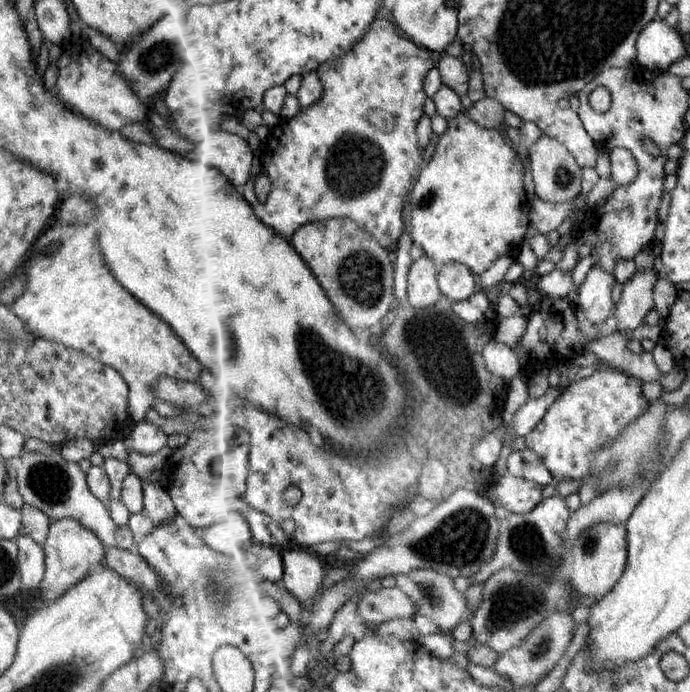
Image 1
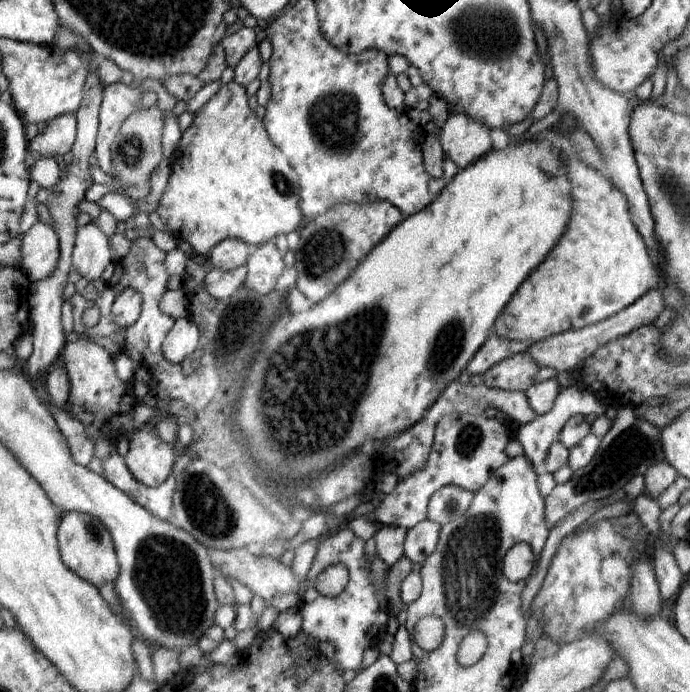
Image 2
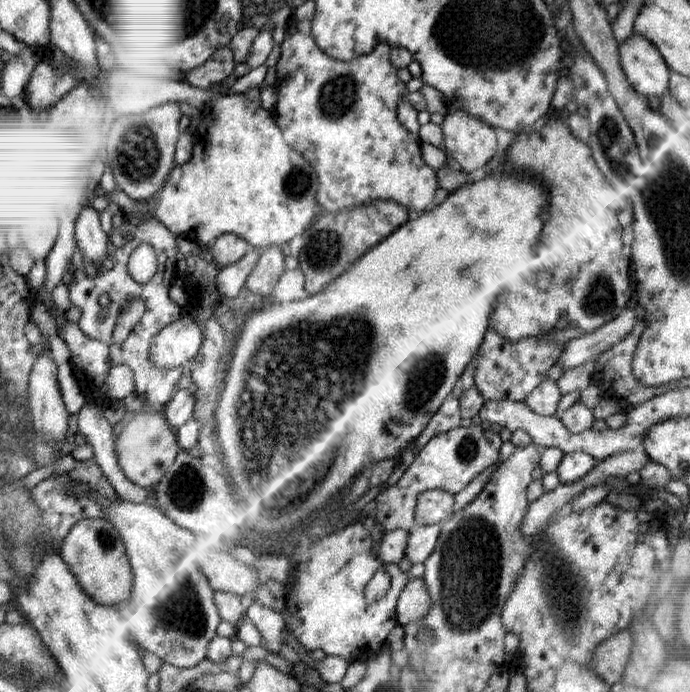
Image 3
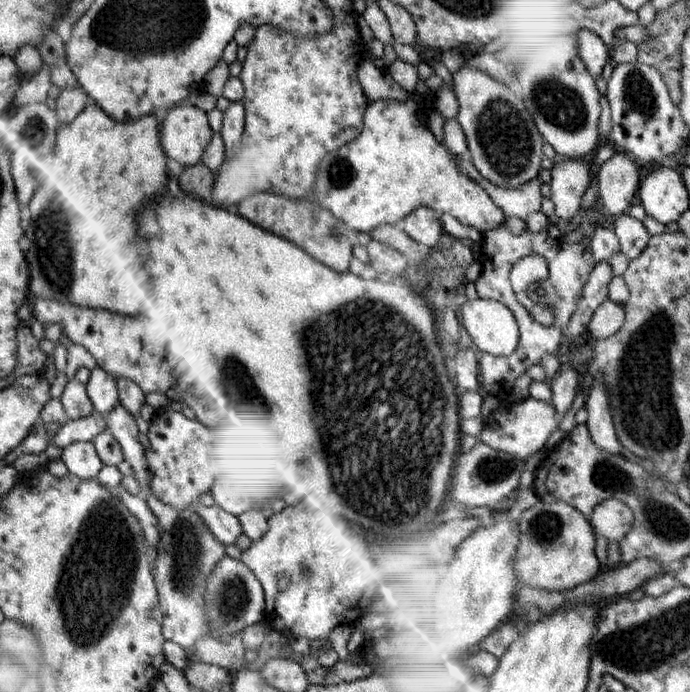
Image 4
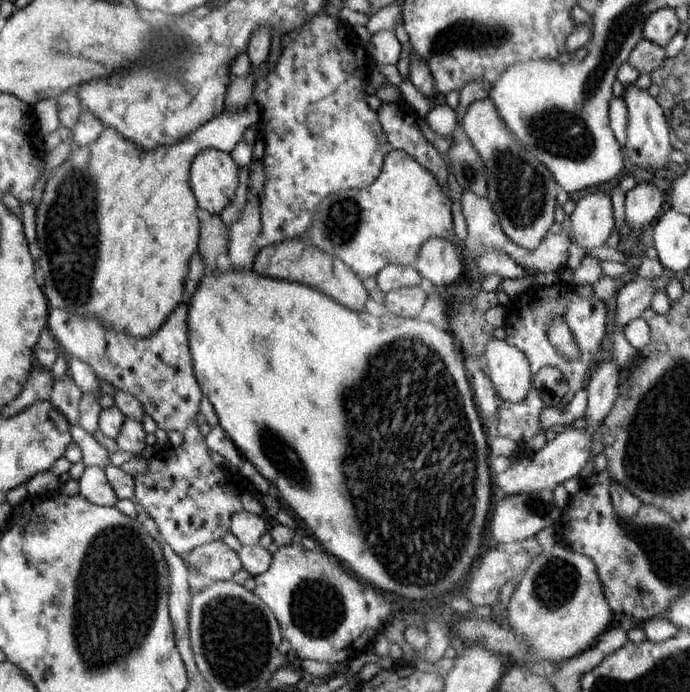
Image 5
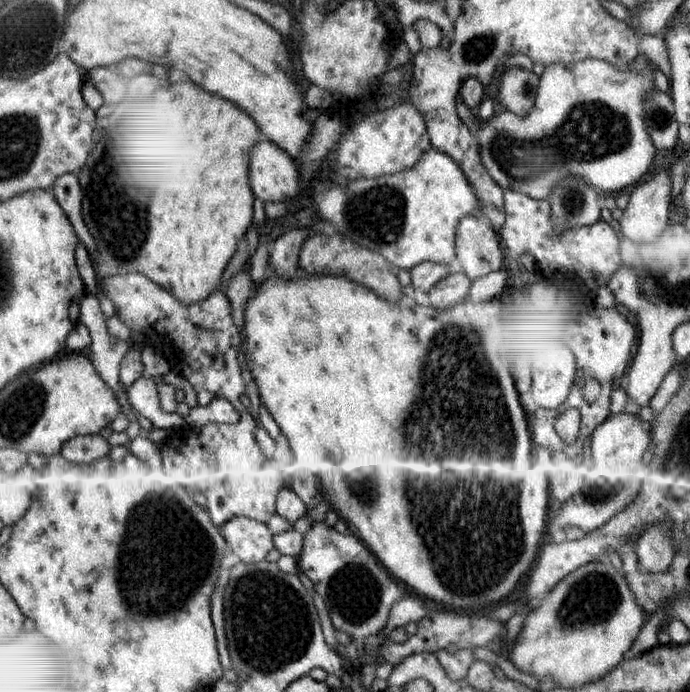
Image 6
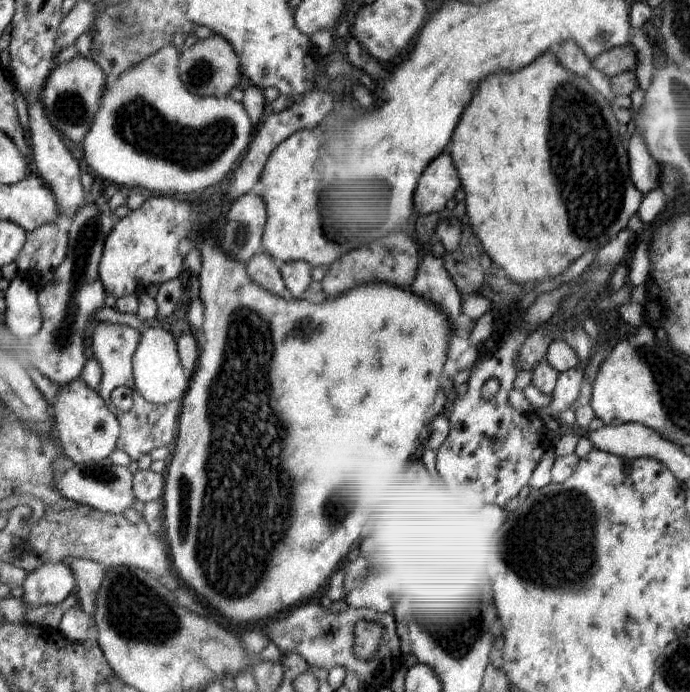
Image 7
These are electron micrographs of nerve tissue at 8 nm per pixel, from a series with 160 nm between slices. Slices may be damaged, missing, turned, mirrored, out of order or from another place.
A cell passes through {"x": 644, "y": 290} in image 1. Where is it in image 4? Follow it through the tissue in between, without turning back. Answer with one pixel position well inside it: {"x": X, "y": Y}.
{"x": 619, "y": 180}

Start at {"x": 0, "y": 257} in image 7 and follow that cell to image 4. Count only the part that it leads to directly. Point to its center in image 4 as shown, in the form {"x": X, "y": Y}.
{"x": 662, "y": 193}

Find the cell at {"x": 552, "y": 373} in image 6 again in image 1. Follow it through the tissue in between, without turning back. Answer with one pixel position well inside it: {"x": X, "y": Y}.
{"x": 498, "y": 359}

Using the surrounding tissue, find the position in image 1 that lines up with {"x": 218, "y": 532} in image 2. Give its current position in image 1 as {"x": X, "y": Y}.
{"x": 467, "y": 558}

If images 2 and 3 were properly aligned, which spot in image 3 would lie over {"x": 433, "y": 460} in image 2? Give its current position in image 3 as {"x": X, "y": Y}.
{"x": 428, "y": 465}

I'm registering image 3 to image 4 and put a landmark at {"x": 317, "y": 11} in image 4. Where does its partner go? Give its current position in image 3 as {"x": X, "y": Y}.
{"x": 326, "y": 26}

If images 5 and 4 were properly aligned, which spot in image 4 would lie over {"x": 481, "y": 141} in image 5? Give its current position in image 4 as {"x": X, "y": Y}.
{"x": 460, "y": 100}

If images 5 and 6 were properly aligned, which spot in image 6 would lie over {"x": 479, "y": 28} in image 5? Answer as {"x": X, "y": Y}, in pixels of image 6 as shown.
{"x": 539, "y": 24}

